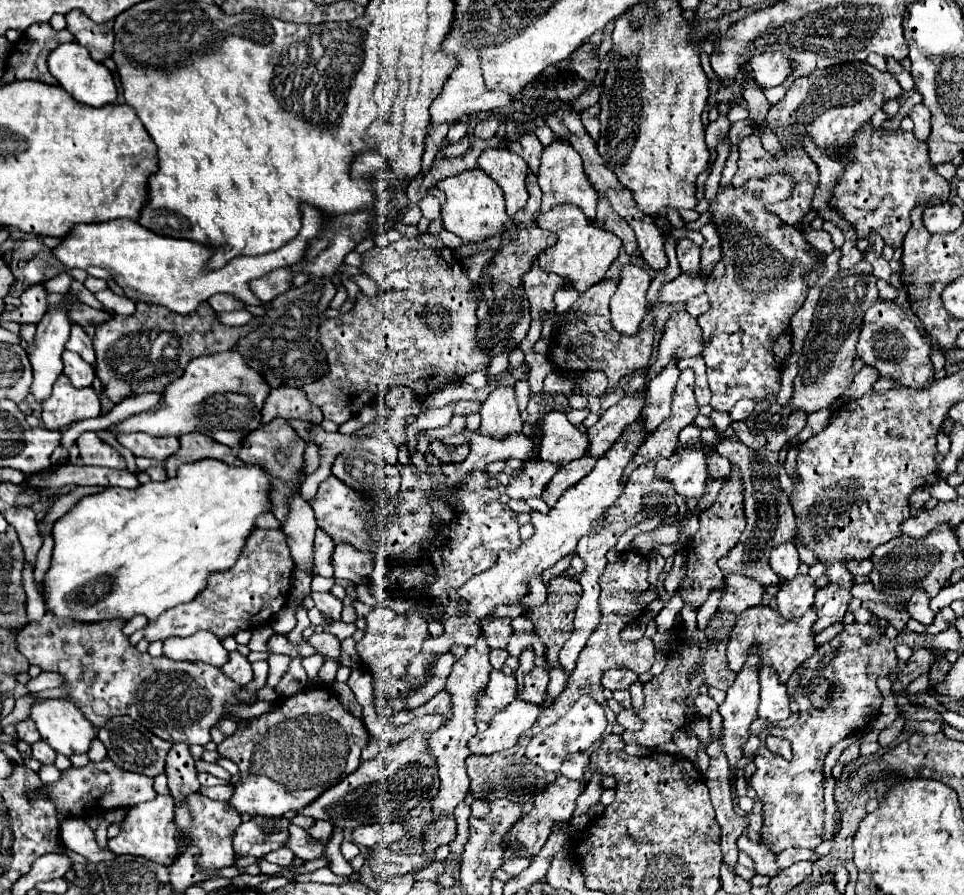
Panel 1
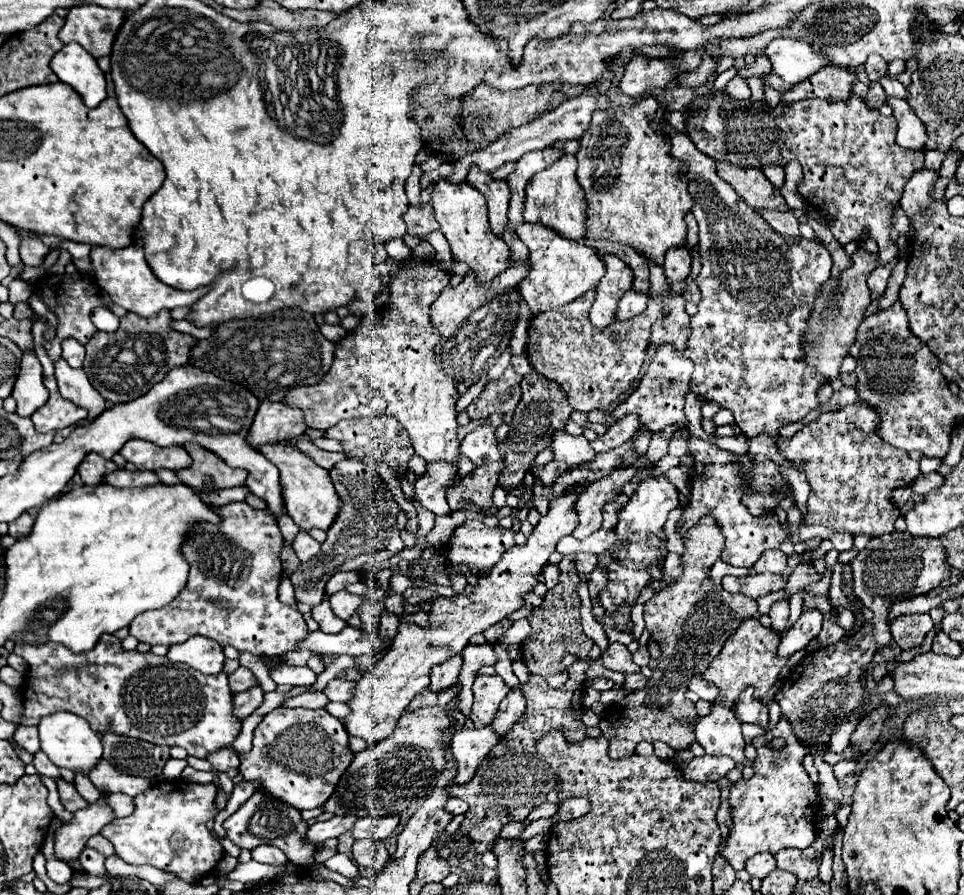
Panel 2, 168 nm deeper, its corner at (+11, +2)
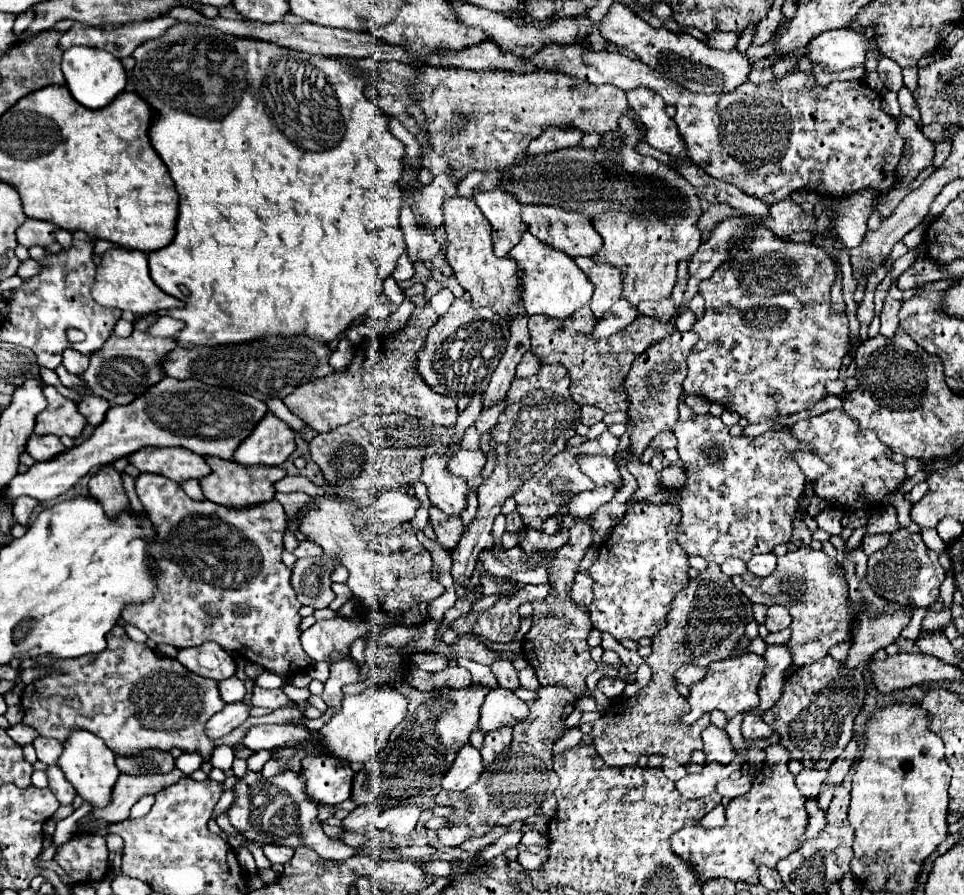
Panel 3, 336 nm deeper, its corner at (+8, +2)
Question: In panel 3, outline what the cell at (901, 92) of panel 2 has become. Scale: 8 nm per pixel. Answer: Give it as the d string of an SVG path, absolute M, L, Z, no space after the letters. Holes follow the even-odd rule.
M902 86L902 88L898 90L898 100L900 100L902 112L908 114L908 116L912 116L912 118L920 124L920 108L918 108L918 104L916 104L912 92L910 92L906 86Z

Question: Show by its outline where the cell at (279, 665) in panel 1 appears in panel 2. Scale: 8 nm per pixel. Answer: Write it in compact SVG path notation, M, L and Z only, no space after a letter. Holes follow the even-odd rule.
M261 686L251 688L249 692L241 692L233 696L233 716L237 716L237 720L245 720L249 714L255 712L255 708L259 708L263 702L263 690Z

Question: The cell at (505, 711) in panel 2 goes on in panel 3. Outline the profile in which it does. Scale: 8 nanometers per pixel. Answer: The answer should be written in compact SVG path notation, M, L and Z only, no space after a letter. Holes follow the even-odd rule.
M502 726L498 730L492 730L486 734L484 738L484 746L482 746L482 758L484 758L484 766L492 764L494 758L506 748L510 746L512 740L512 726Z

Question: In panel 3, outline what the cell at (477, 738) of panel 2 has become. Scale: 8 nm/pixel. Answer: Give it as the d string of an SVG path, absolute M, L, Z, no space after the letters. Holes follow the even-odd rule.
M468 742L468 744L464 744L460 748L460 752L456 754L456 760L452 764L452 768L442 778L442 788L444 790L462 792L462 790L470 788L480 778L482 770L484 770L482 754L480 754L478 748L474 748Z

